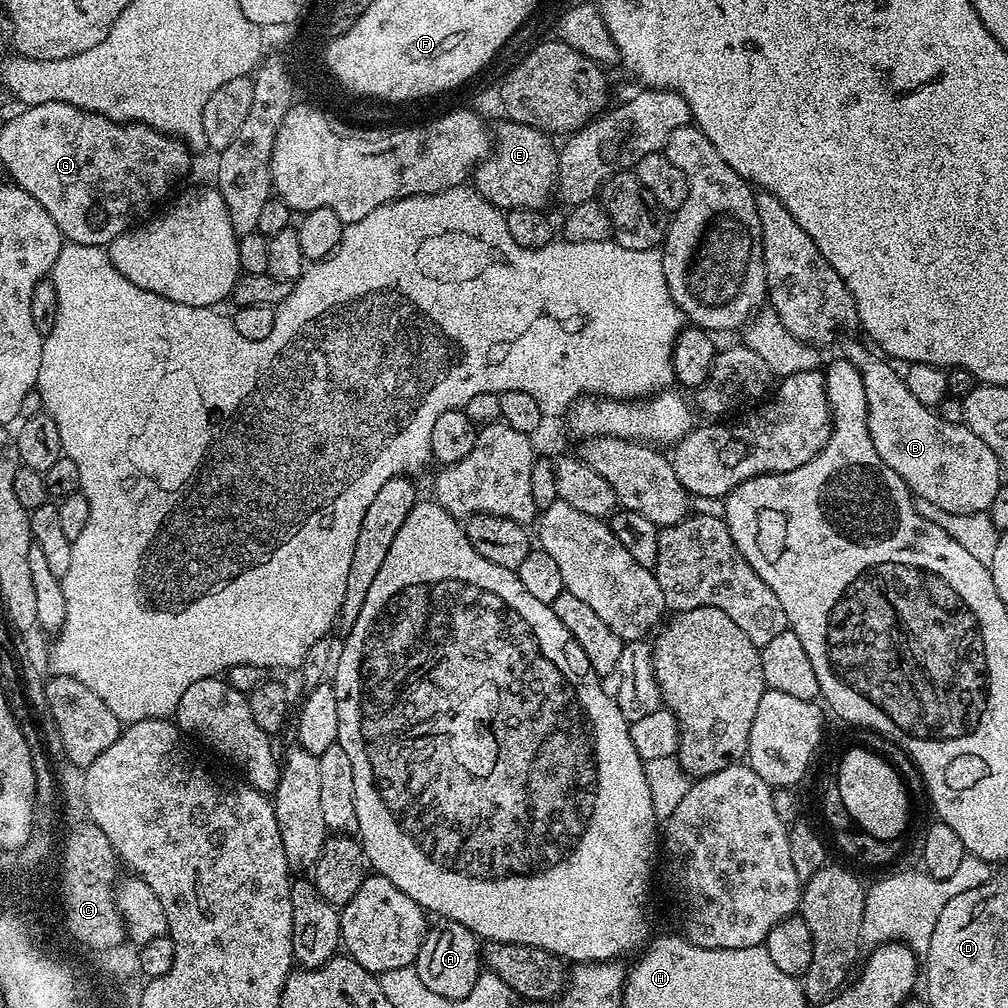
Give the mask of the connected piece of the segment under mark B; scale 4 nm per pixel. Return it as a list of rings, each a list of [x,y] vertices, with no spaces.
[[[852,340],[845,346],[842,356],[862,374],[862,386],[866,389],[862,407],[868,419],[870,442],[874,442],[878,458],[906,482],[908,491],[917,501],[954,514],[987,512],[1002,487],[1002,465],[994,450],[964,423],[942,422],[939,411],[922,406],[922,402],[906,390],[903,375],[895,372],[883,355],[872,352]]]

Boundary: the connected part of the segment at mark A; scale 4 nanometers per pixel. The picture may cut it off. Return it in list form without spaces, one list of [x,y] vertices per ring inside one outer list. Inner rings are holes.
[[[437,919],[424,935],[414,967],[426,990],[447,1000],[466,998],[466,994],[474,990],[474,982],[482,971],[482,948],[478,943],[478,937],[458,922]]]

